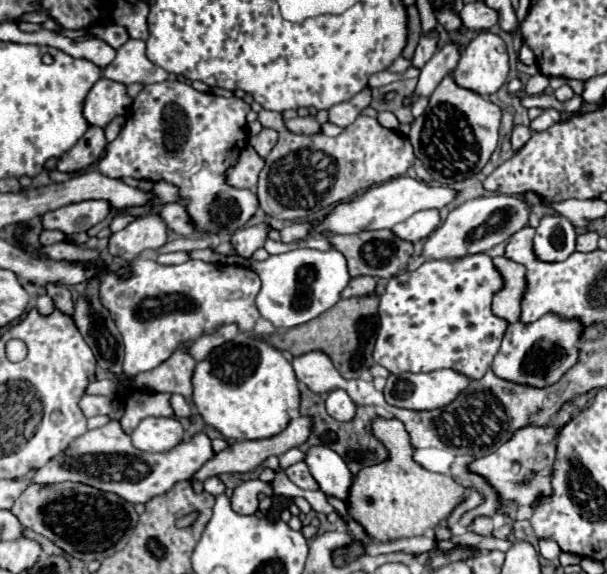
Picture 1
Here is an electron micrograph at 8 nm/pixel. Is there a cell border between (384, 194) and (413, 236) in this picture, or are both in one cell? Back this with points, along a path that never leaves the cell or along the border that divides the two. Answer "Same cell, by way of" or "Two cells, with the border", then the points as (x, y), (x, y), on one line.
Two cells, with the border (392, 229), (396, 224), (407, 220), (412, 214), (420, 212), (420, 210), (438, 209), (440, 211)

